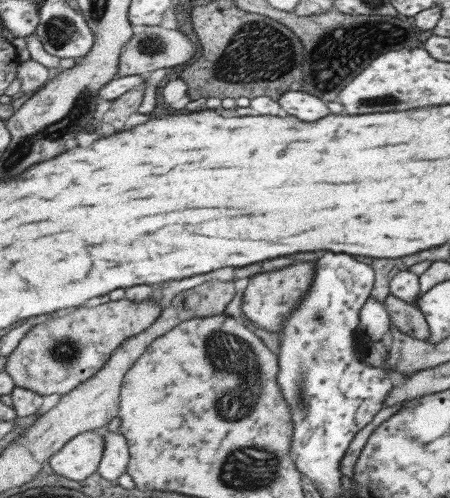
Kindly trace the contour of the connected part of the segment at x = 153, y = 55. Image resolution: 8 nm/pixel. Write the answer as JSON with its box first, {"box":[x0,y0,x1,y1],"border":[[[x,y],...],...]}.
{"box":[117,25,195,76],"border":[[[130,25],[132,35],[118,54],[117,76],[146,75],[158,68],[170,68],[187,62],[195,48],[183,32],[177,29],[165,29],[160,25]]]}

